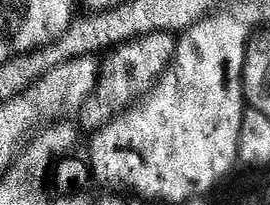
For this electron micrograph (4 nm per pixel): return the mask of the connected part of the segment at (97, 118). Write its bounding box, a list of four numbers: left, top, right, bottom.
[78,33,177,131]

